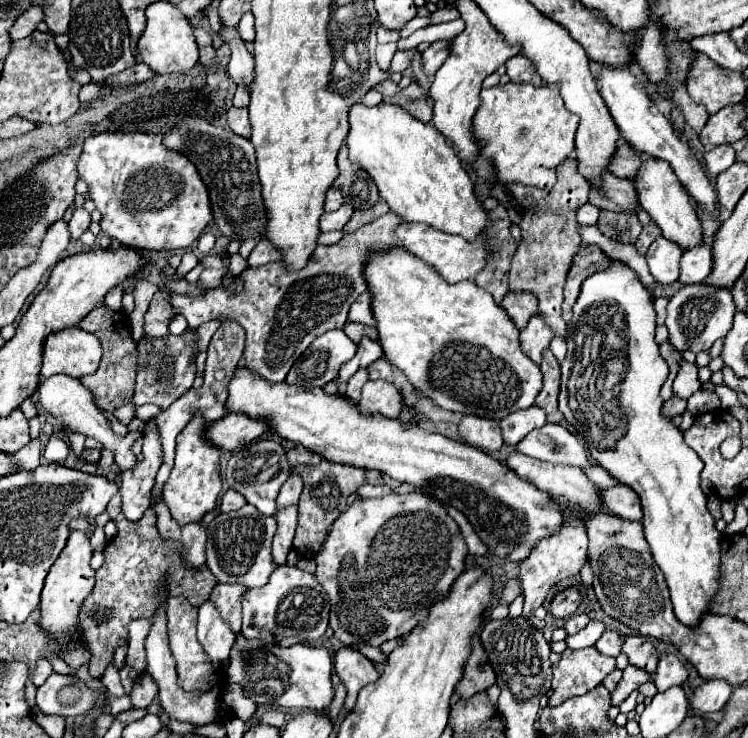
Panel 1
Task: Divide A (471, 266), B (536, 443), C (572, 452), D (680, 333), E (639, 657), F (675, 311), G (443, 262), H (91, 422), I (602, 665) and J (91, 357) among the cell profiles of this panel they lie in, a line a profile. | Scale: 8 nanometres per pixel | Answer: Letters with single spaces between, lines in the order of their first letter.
A G
B C
D F
E
H
I
J

